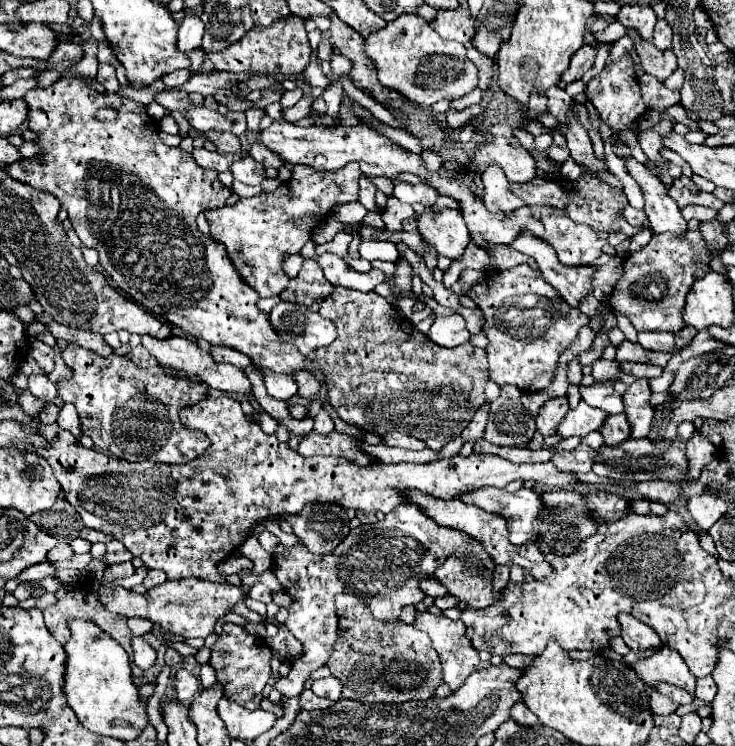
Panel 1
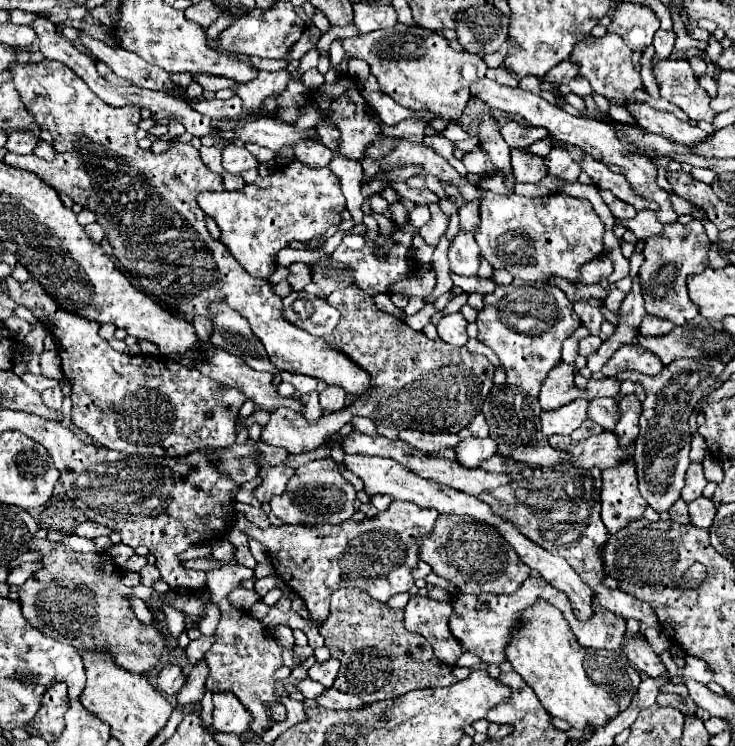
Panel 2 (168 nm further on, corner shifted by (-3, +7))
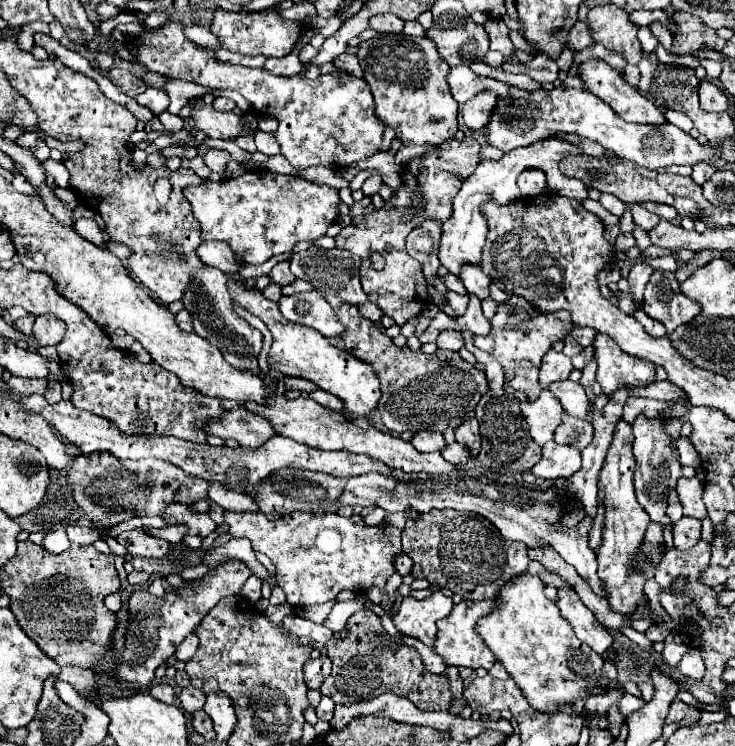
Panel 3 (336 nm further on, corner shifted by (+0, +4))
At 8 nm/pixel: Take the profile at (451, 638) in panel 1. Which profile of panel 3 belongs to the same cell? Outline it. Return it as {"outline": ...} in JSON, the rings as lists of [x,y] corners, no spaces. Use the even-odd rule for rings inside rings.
{"outline":[[[433,590],[433,594],[431,594],[429,598],[425,598],[425,600],[415,600],[415,598],[407,596],[407,598],[401,602],[397,614],[393,616],[393,624],[397,626],[397,630],[399,630],[401,634],[419,638],[423,644],[433,646],[433,642],[435,642],[435,634],[437,634],[437,626],[435,626],[435,622],[437,622],[439,618],[445,618],[445,616],[451,612],[451,608],[453,608],[451,598],[447,598],[441,590]]]}

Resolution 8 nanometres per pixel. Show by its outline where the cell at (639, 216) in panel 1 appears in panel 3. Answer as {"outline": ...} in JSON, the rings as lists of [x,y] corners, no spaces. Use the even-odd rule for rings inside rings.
{"outline":[[[601,194],[599,202],[601,202],[601,206],[605,210],[609,210],[615,216],[623,216],[623,212],[625,212],[625,204],[617,196],[613,196],[613,194]]]}

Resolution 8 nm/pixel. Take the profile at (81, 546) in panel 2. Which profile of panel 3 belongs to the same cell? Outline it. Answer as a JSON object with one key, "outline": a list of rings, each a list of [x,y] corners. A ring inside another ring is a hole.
{"outline":[[[53,530],[53,532],[47,532],[47,534],[45,534],[43,546],[45,546],[45,550],[59,554],[59,552],[67,550],[67,548],[71,546],[71,542],[69,542],[65,530]]]}

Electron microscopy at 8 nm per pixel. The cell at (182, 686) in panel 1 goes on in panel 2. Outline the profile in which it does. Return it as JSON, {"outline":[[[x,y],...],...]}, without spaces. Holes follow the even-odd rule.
{"outline":[[[168,665],[164,669],[160,669],[158,673],[158,689],[164,695],[176,695],[180,693],[180,689],[186,685],[186,675],[182,673],[182,667],[178,665]]]}

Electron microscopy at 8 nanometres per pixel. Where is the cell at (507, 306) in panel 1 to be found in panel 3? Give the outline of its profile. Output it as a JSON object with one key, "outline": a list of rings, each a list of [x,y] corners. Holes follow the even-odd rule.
{"outline":[[[511,296],[507,304],[499,304],[497,314],[491,318],[491,334],[489,336],[475,336],[475,346],[483,352],[489,352],[505,372],[505,380],[515,388],[523,390],[529,400],[535,400],[541,392],[541,386],[537,382],[539,376],[539,366],[543,354],[551,348],[555,340],[561,340],[569,334],[573,328],[569,322],[569,316],[565,312],[555,312],[555,314],[537,314],[529,302],[519,296]],[[563,314],[563,320],[561,320]]]}

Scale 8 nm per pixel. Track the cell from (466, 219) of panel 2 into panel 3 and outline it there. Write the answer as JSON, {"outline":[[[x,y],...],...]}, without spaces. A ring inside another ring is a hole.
{"outline":[[[547,138],[541,142],[533,142],[531,146],[525,148],[517,148],[507,152],[501,160],[493,162],[493,160],[481,160],[477,170],[463,182],[461,190],[457,192],[455,200],[453,200],[453,214],[451,218],[441,226],[441,242],[439,242],[439,262],[441,266],[445,266],[451,274],[455,274],[459,278],[459,270],[465,264],[481,264],[481,248],[485,244],[485,236],[487,236],[487,222],[483,218],[481,212],[481,204],[485,200],[495,200],[499,204],[511,204],[519,198],[519,186],[517,186],[517,176],[523,170],[529,168],[539,168],[547,174],[547,186],[567,198],[577,198],[579,202],[587,200],[587,188],[583,182],[579,180],[565,180],[565,176],[559,172],[559,162],[565,156],[575,156],[581,154],[581,150],[575,144],[565,142],[563,138]]]}

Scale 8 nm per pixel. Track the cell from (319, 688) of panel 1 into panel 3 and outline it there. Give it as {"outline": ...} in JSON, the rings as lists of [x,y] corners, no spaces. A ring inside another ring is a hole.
{"outline":[[[319,656],[317,660],[309,660],[305,662],[305,668],[303,668],[303,674],[305,674],[305,684],[313,690],[319,690],[321,682],[329,676],[331,672],[331,660],[327,656]]]}

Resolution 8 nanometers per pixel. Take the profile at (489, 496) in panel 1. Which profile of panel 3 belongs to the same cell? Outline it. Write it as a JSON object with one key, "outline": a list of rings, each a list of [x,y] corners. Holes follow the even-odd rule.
{"outline":[[[275,390],[271,394],[265,394],[267,406],[255,404],[255,402],[245,402],[243,406],[249,412],[261,414],[263,418],[269,420],[269,424],[273,426],[273,430],[277,430],[277,434],[287,436],[295,442],[313,446],[313,448],[321,448],[321,450],[347,450],[351,454],[365,454],[377,462],[383,462],[389,468],[399,468],[407,474],[415,474],[415,472],[427,472],[427,474],[447,474],[453,470],[453,464],[445,462],[441,452],[431,452],[431,454],[423,454],[419,450],[413,448],[411,442],[405,442],[401,438],[395,438],[391,434],[383,434],[377,428],[373,428],[369,422],[365,422],[363,418],[359,418],[357,422],[349,422],[345,420],[345,416],[341,412],[331,412],[325,410],[321,404],[313,402],[311,398],[295,398],[295,400],[287,400],[283,396],[283,390]]]}

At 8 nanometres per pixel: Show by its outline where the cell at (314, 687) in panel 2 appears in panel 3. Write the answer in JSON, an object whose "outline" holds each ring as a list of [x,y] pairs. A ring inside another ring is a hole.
{"outline":[[[323,696],[321,702],[319,702],[319,706],[317,706],[317,718],[319,720],[331,720],[333,712],[335,712],[335,702],[331,698]]]}

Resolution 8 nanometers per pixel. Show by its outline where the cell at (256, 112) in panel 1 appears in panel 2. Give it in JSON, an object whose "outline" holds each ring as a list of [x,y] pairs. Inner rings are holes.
{"outline":[[[258,71],[252,83],[246,83],[234,91],[244,101],[244,109],[252,113],[252,111],[260,111],[268,97],[278,97],[286,89],[288,79],[290,79],[288,71],[274,71],[274,73]]]}

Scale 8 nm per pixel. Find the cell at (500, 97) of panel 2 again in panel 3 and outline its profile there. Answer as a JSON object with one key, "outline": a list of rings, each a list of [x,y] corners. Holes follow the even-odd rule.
{"outline":[[[455,66],[449,70],[447,74],[447,82],[449,82],[449,90],[453,94],[453,98],[459,104],[465,104],[469,98],[473,98],[477,92],[481,90],[495,90],[495,94],[499,98],[507,98],[509,86],[503,82],[497,82],[493,78],[485,78],[485,76],[477,76],[471,72],[469,66]]]}

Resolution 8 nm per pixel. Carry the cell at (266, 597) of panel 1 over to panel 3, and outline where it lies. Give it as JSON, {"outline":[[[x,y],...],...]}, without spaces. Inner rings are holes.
{"outline":[[[251,576],[251,578],[245,582],[245,586],[241,588],[241,596],[243,596],[245,600],[249,600],[249,602],[257,602],[257,600],[261,598],[261,578]]]}

